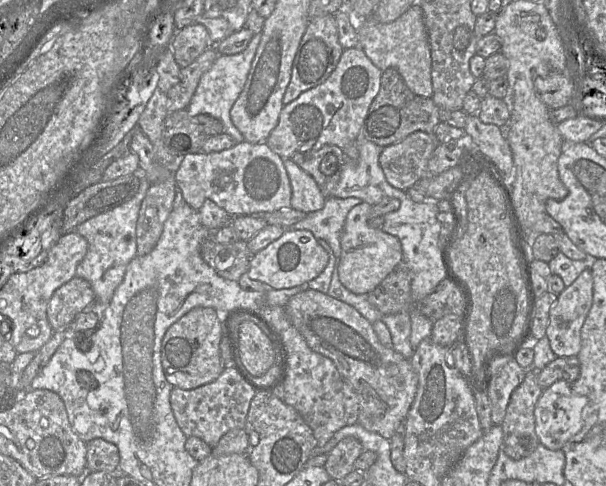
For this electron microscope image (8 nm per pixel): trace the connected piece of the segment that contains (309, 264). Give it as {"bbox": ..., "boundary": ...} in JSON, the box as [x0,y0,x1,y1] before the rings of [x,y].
{"bbox":[247,230,328,290],"boundary":[[[286,230],[277,240],[253,255],[247,271],[252,280],[258,280],[279,290],[308,283],[325,269],[328,254],[309,230]]]}

